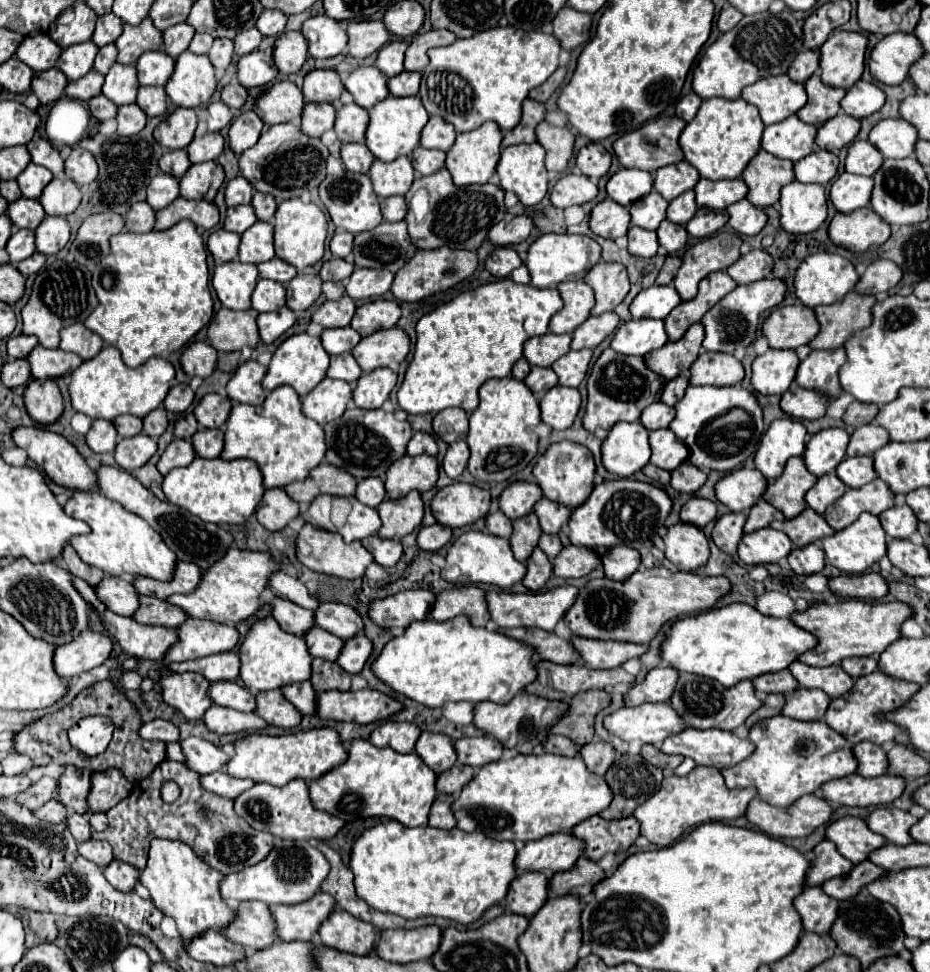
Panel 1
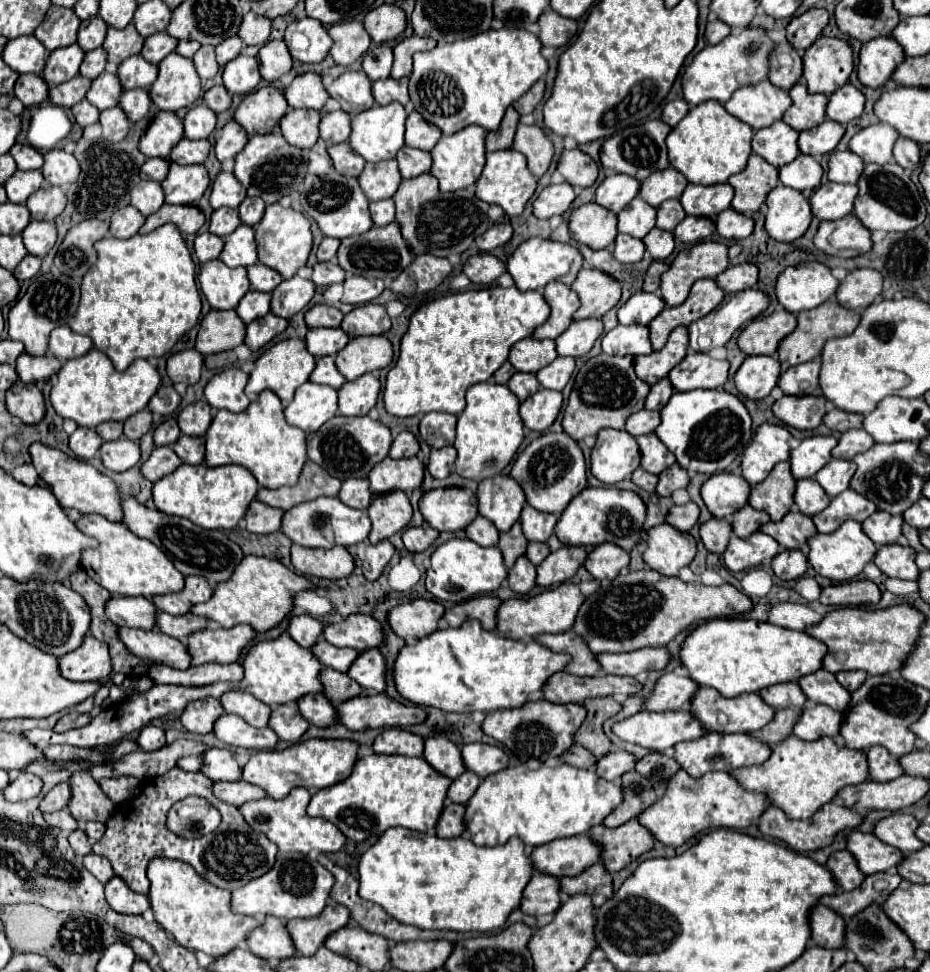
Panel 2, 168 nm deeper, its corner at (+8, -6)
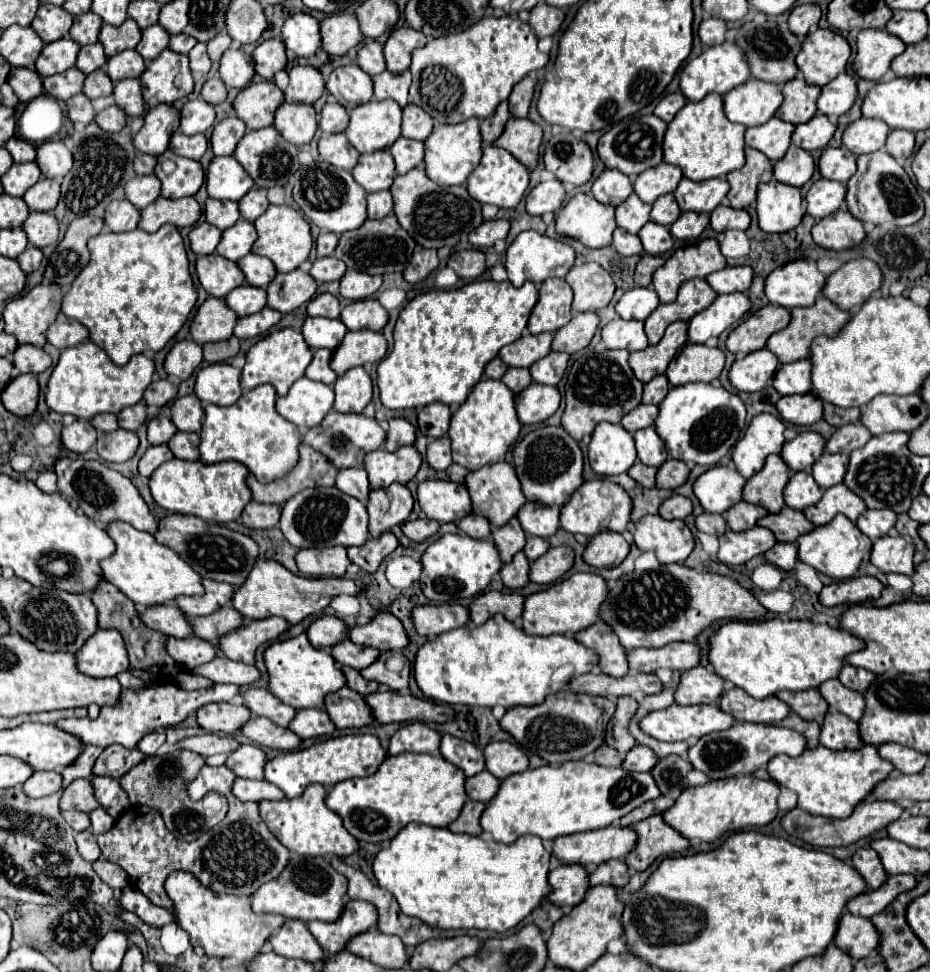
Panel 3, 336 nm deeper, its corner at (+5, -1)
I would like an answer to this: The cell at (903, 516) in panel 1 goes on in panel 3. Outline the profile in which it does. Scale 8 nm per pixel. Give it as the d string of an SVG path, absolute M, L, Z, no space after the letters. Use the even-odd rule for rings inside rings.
M867 509L857 519L857 527L871 541L877 541L879 537L889 533L889 529L895 525L895 519L897 515L891 509Z

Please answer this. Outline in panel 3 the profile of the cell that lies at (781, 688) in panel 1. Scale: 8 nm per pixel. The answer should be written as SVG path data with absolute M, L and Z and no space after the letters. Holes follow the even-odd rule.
M807 689L805 693L789 693L789 691L781 691L777 693L777 697L781 701L785 701L801 719L805 721L817 721L821 723L829 705L823 699L823 695L817 689Z

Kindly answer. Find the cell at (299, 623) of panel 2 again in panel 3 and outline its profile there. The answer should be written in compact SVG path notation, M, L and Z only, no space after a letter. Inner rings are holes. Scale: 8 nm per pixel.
M321 615L315 619L307 631L307 637L315 649L331 651L333 645L345 641L349 635L349 627L335 615Z

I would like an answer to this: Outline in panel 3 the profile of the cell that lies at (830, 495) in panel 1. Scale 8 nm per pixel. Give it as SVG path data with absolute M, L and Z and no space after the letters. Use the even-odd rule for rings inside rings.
M809 471L793 473L783 489L785 505L797 511L803 511L809 505L815 505L821 499L821 489L815 483L813 475Z

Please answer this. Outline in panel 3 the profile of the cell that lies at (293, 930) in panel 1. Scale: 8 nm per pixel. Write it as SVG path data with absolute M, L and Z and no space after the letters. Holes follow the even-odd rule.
M349 901L343 909L343 915L335 923L311 921L307 923L313 937L325 949L327 955L339 953L345 949L347 941L359 933L369 931L377 925L377 907L365 901Z

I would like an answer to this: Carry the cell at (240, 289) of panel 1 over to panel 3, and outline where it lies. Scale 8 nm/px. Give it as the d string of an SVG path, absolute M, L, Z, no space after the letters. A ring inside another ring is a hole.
M213 253L201 255L195 263L195 273L201 287L211 295L223 299L229 291L243 285L243 273L237 263Z

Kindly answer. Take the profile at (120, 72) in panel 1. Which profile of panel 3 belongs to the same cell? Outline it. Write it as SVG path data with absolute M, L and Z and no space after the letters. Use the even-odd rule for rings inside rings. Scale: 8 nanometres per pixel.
M97 69L97 71L87 75L85 85L83 85L83 95L87 99L93 101L97 97L109 97L111 93L113 93L113 83L103 69Z

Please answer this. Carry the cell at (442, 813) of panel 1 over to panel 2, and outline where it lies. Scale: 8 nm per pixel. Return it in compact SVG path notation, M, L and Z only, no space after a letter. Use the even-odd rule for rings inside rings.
M446 804L442 808L440 820L436 824L436 836L440 838L456 838L464 832L464 806L462 804Z

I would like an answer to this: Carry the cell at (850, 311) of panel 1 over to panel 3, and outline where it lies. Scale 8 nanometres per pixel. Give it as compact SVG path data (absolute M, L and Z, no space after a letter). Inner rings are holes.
M817 297L817 301L811 307L803 309L791 309L791 321L783 331L777 331L775 335L769 337L767 349L777 355L781 363L793 363L797 359L807 359L809 357L809 347L811 341L819 335L835 335L843 329L843 325L851 319L847 311L841 311L835 303L831 303L827 297Z

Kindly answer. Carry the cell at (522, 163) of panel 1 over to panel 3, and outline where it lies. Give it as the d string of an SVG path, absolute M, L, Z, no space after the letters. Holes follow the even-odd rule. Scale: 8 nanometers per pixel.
M493 145L483 147L481 163L467 177L467 189L469 189L469 195L475 201L491 203L491 205L497 205L497 207L503 207L503 209L517 207L519 201L523 199L525 191L527 191L527 185L529 185L529 171L525 169L525 165L519 163L505 149L499 149L499 147L493 147Z

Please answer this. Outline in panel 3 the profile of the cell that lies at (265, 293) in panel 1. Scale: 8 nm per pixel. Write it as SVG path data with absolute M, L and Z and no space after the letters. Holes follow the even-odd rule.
M241 285L241 287L233 289L233 291L225 297L225 303L227 303L235 313L239 313L239 317L245 317L245 315L259 313L259 311L265 307L265 303L267 303L267 293L265 293L265 289L259 289L259 287Z

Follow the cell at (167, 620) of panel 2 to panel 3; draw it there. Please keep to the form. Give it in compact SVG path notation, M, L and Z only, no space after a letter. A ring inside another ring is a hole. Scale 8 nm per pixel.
M233 605L221 607L219 611L205 615L205 617L191 619L195 635L201 639L207 639L207 641L213 641L213 643L217 643L219 637L243 627L243 623L245 623L245 619L239 613L235 613Z

